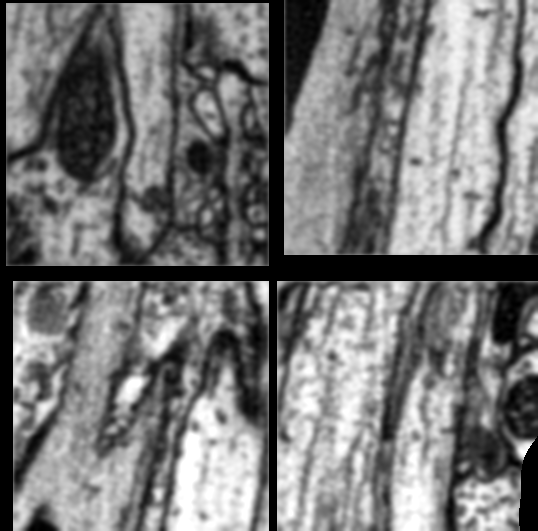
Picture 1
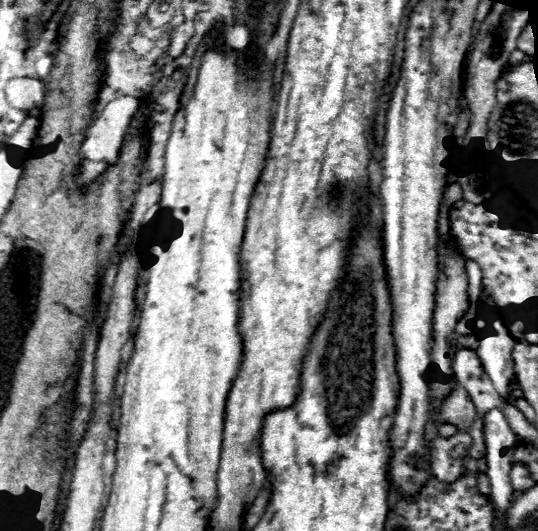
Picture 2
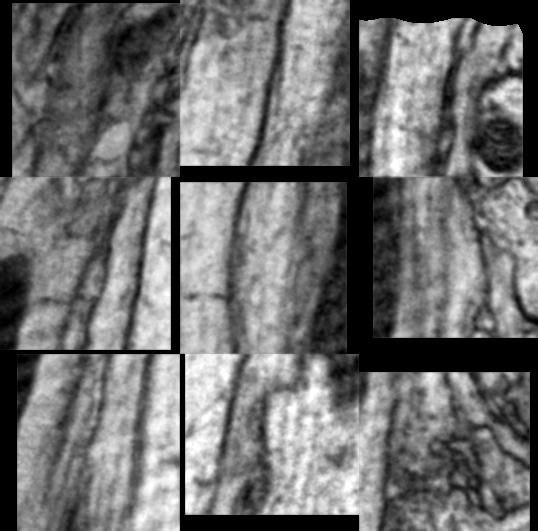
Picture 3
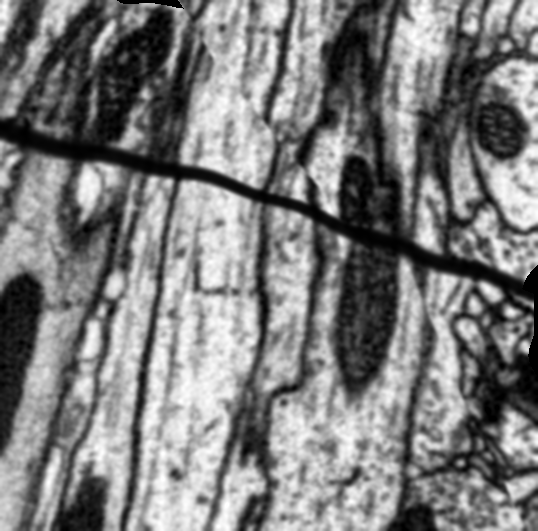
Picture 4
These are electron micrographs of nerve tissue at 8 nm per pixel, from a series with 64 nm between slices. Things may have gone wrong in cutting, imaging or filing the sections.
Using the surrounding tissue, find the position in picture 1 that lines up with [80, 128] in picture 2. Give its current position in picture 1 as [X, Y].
[92, 409]

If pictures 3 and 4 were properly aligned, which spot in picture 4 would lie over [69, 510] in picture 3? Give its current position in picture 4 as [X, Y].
[60, 515]

